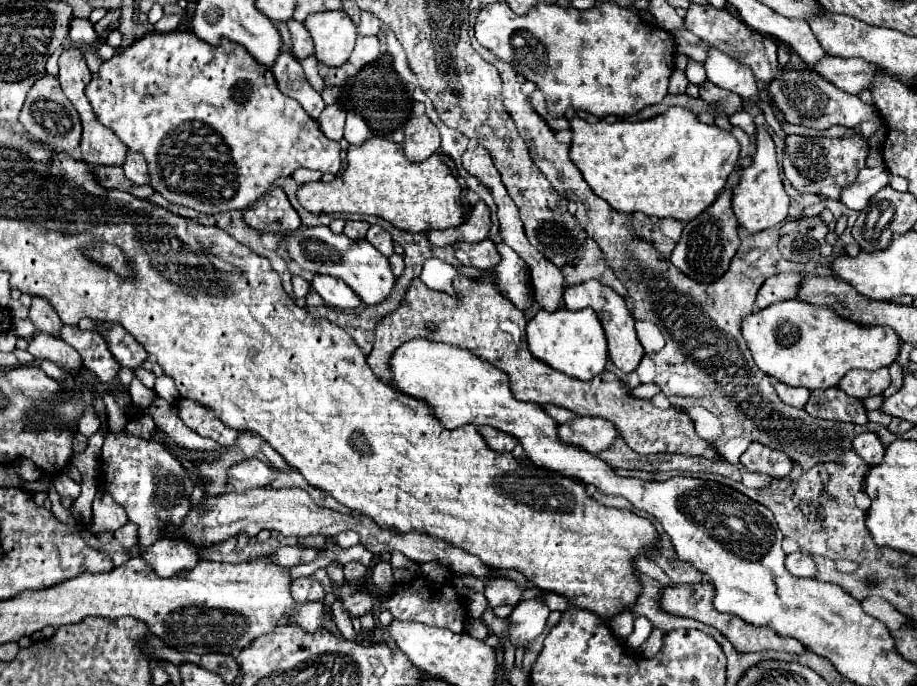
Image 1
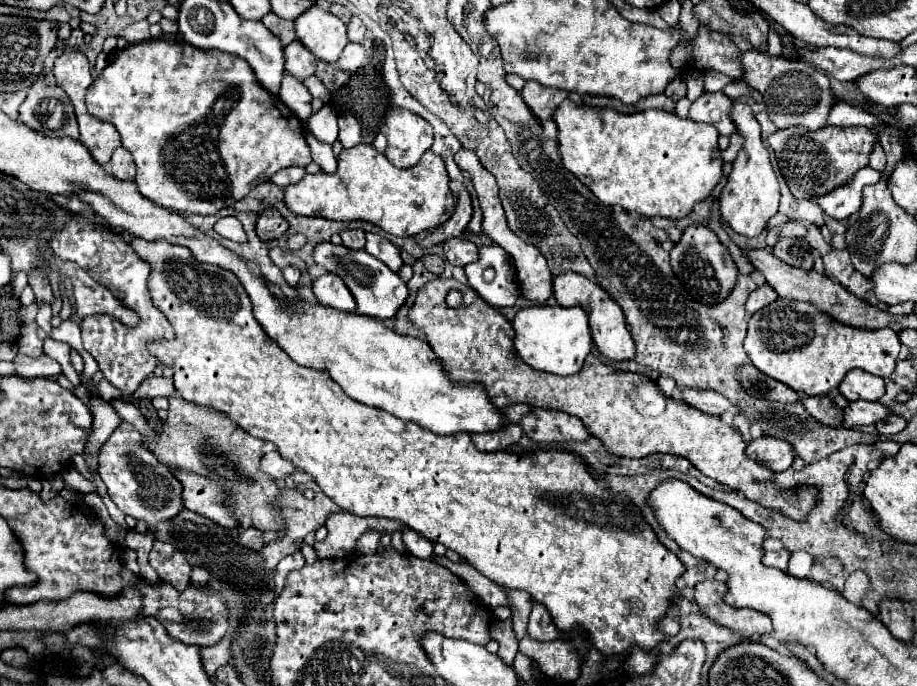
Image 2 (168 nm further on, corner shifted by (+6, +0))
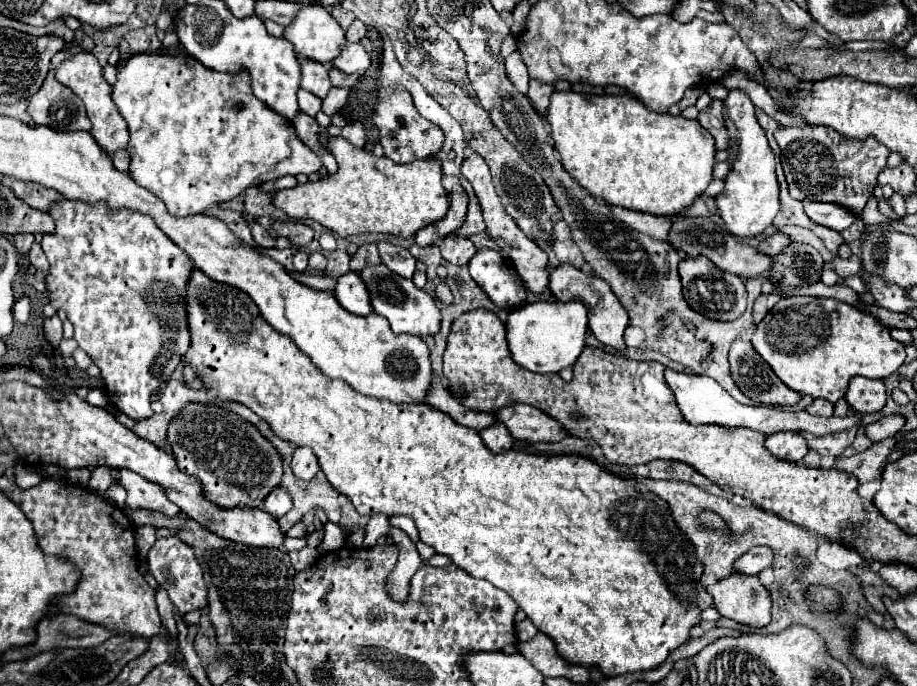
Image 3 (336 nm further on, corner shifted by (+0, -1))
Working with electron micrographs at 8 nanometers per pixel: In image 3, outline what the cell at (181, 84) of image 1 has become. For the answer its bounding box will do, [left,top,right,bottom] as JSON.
[111,52,323,216]

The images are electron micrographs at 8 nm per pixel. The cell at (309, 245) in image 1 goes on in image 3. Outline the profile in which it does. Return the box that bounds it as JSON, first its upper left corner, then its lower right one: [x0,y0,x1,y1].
[357,264,441,336]

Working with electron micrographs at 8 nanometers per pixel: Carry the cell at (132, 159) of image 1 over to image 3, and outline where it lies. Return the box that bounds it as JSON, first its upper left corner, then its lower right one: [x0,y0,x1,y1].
[111,150,131,172]

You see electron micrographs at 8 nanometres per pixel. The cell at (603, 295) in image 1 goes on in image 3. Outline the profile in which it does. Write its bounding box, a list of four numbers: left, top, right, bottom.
[551,264,627,350]

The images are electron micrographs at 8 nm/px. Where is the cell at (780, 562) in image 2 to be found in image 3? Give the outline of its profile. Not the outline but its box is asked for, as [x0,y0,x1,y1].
[735,546,773,574]

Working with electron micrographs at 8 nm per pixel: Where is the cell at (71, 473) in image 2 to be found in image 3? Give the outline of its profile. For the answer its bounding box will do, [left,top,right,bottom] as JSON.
[104,485,126,508]

